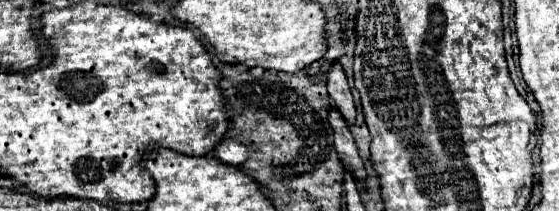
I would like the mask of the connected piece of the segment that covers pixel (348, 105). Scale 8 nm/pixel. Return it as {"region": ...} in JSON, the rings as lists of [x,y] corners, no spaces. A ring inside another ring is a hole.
{"region":[[[332,63],[328,73],[326,73],[326,79],[328,79],[328,95],[332,97],[334,105],[338,107],[338,111],[344,115],[344,119],[348,123],[354,123],[354,117],[356,117],[356,109],[354,109],[354,101],[352,101],[352,93],[350,93],[350,87],[348,87],[348,81],[346,81],[346,75],[342,71],[342,65],[340,63]]]}

